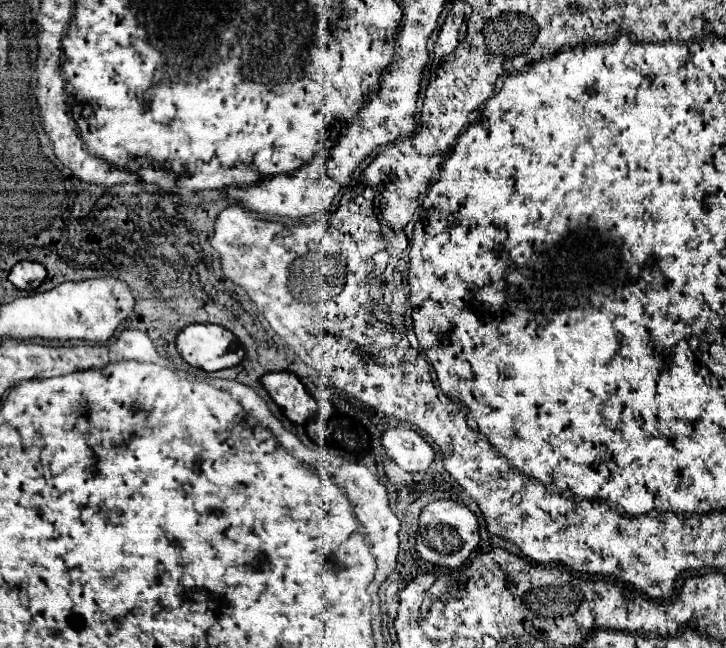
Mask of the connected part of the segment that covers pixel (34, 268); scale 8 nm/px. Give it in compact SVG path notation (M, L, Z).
M28 260L18 262L8 276L8 280L18 290L28 290L28 292L36 290L44 282L44 278L46 278L46 268L38 262L28 262Z

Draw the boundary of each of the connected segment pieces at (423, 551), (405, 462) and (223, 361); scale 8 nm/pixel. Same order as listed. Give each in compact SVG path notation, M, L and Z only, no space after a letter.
M440 500L440 502L428 504L422 510L420 520L418 520L416 550L424 560L428 560L440 568L456 570L468 560L470 552L478 546L478 542L480 542L478 520L470 508L450 502L450 500Z
M410 428L386 430L382 444L388 456L392 456L392 460L396 460L396 464L406 472L426 472L434 462L432 446Z
M192 324L184 328L178 338L180 356L194 368L216 372L238 366L244 360L244 348L236 336L214 324Z

